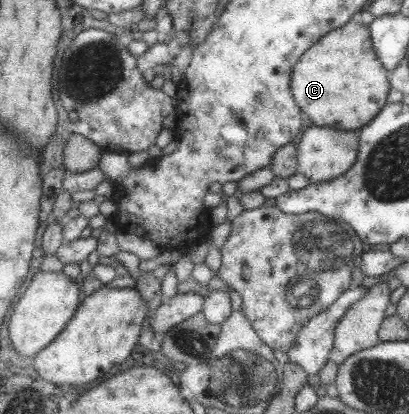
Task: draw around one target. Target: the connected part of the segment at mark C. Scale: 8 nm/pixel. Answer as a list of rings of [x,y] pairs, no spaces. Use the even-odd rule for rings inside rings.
[[[349,20],[340,27],[341,28],[335,28],[334,30],[327,32],[327,34],[321,37],[315,44],[312,44],[299,57],[299,60],[297,60],[292,66],[292,73],[290,74],[290,89],[294,103],[300,108],[301,112],[307,114],[309,120],[314,125],[356,132],[364,124],[367,124],[377,112],[379,112],[379,109],[385,104],[385,98],[387,98],[387,93],[391,86],[388,84],[388,70],[385,70],[383,65],[377,60],[374,48],[372,47],[372,42],[369,38],[368,25]]]

